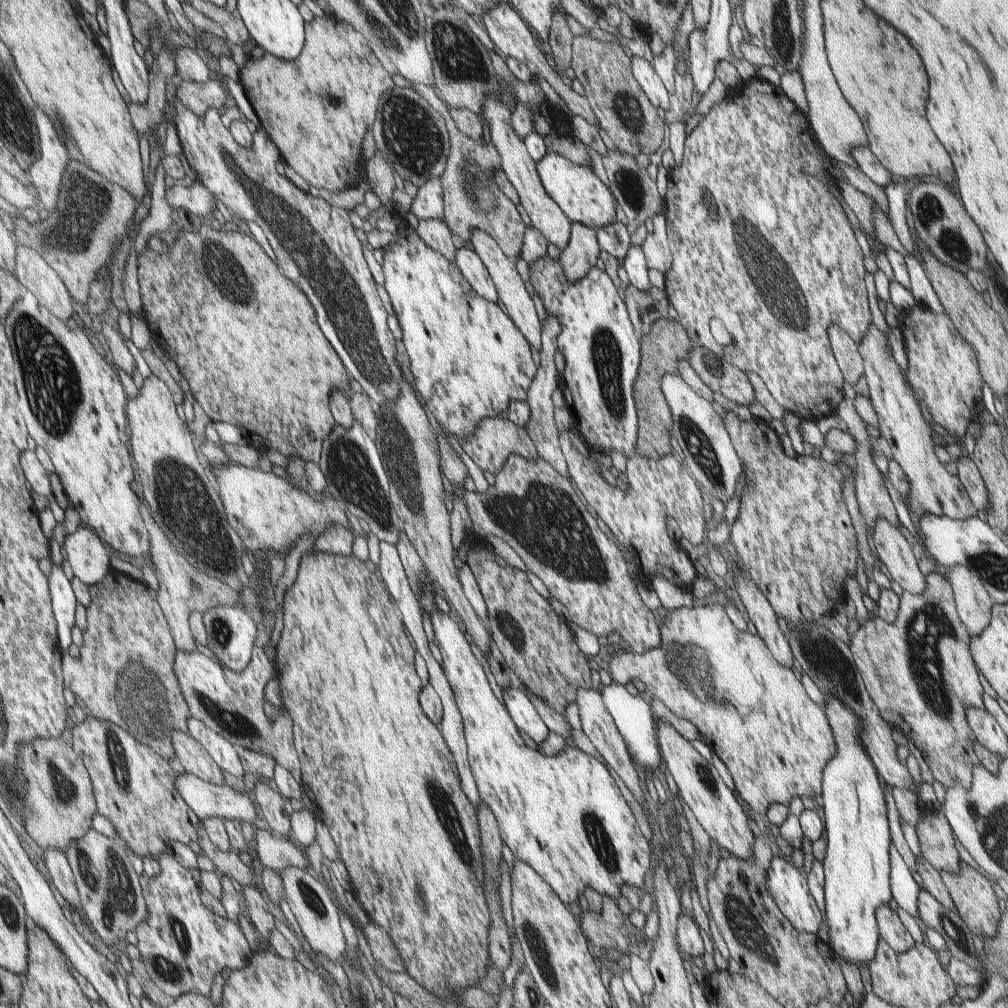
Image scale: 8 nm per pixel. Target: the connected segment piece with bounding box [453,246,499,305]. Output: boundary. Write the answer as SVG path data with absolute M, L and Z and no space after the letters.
M458 246L453 263L457 266L459 272L462 273L467 284L470 284L470 287L479 296L482 296L483 300L499 305L498 291L494 287L486 265L482 263L482 259L478 256L478 253L469 250L469 248Z

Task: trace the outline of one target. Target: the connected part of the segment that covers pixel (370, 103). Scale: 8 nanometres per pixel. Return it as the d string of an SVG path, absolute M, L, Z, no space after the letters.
M334 13L317 16L307 22L307 44L297 60L280 59L265 53L261 58L247 58L239 70L247 96L255 108L265 130L278 146L281 156L309 185L339 192L355 188L359 182L359 146L373 124L378 96L393 88L393 82L383 66L369 50L367 42L359 32L337 18Z

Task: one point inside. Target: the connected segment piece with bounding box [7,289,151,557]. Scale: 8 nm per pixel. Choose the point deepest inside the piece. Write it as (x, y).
(72, 398)

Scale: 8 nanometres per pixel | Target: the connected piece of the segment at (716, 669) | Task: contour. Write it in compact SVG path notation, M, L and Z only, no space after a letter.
M709 604L701 607L693 607L686 609L682 607L668 614L669 622L666 622L661 627L661 642L658 647L650 648L649 651L639 653L630 652L626 648L622 648L619 652L613 655L609 660L609 676L615 683L624 686L628 681L637 678L643 682L645 686L645 696L657 698L661 700L663 705L678 718L683 718L695 726L700 736L704 738L705 745L712 750L715 755L723 762L725 768L729 771L733 779L733 788L739 794L739 797L747 803L751 811L757 812L760 816L766 816L770 810L771 804L781 804L781 806L789 806L791 798L807 797L815 803L818 802L822 795L822 779L825 768L833 758L833 734L829 728L829 722L825 720L823 710L813 704L809 700L809 696L805 694L801 682L791 674L791 670L784 665L780 665L778 661L771 656L770 649L760 636L755 636L751 632L743 631L739 628L739 624L735 624L735 620L731 620L731 616L727 616L727 608L721 604Z

